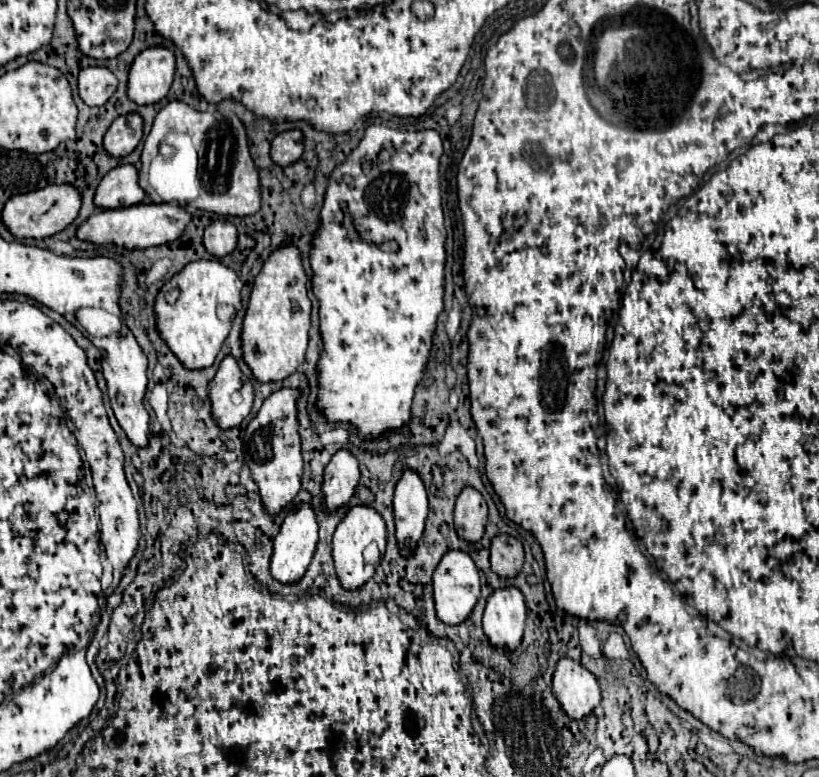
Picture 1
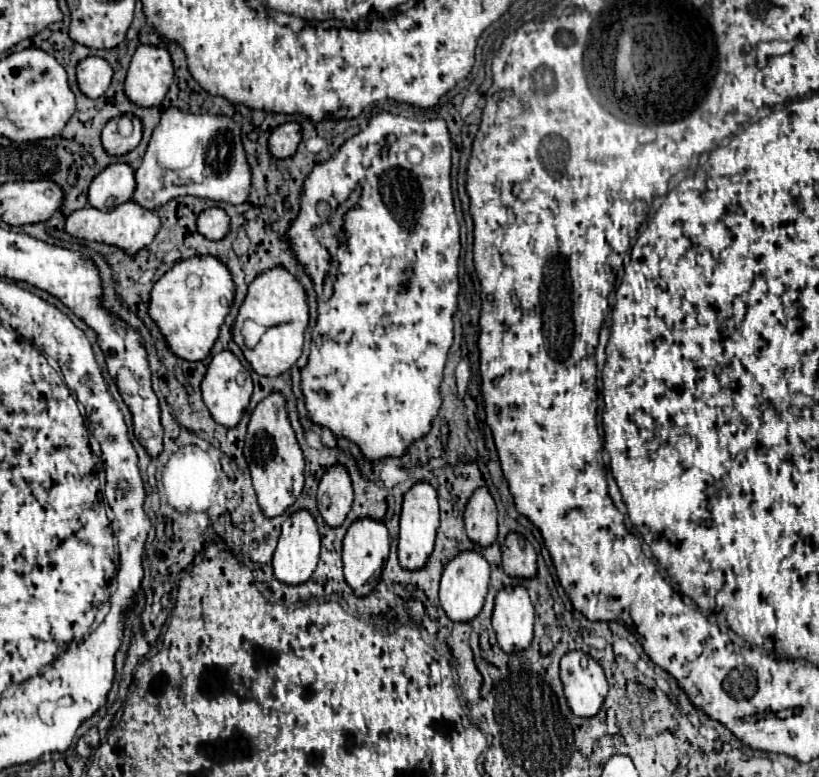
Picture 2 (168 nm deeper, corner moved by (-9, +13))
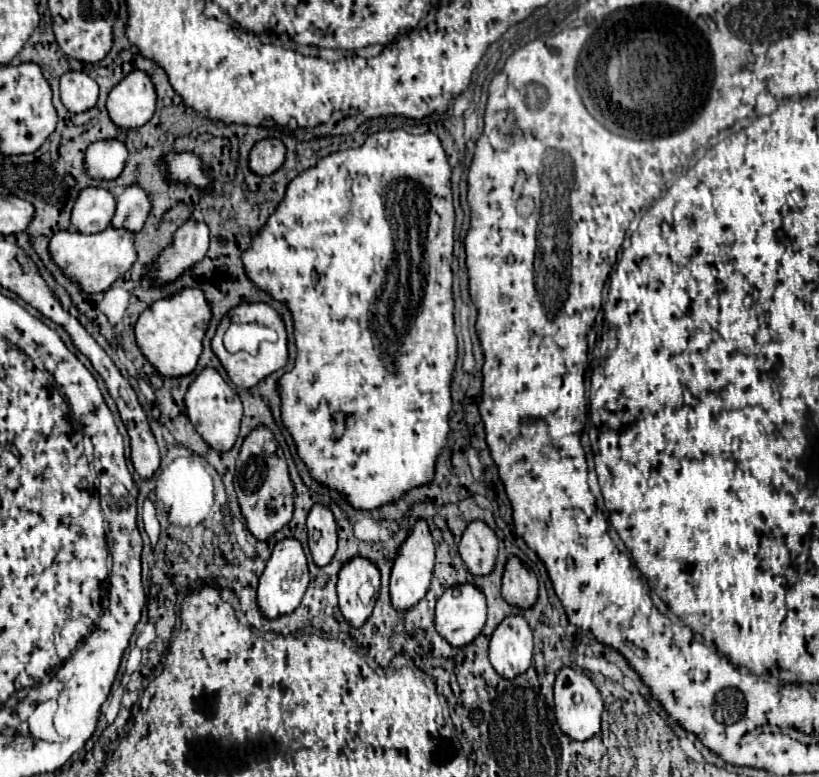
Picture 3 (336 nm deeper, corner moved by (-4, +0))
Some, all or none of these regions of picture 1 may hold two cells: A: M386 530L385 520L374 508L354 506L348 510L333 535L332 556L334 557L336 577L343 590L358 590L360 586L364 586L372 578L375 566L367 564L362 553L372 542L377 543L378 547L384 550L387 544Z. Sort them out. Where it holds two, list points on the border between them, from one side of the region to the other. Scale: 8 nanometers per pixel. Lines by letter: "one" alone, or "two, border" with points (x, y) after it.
A: one

